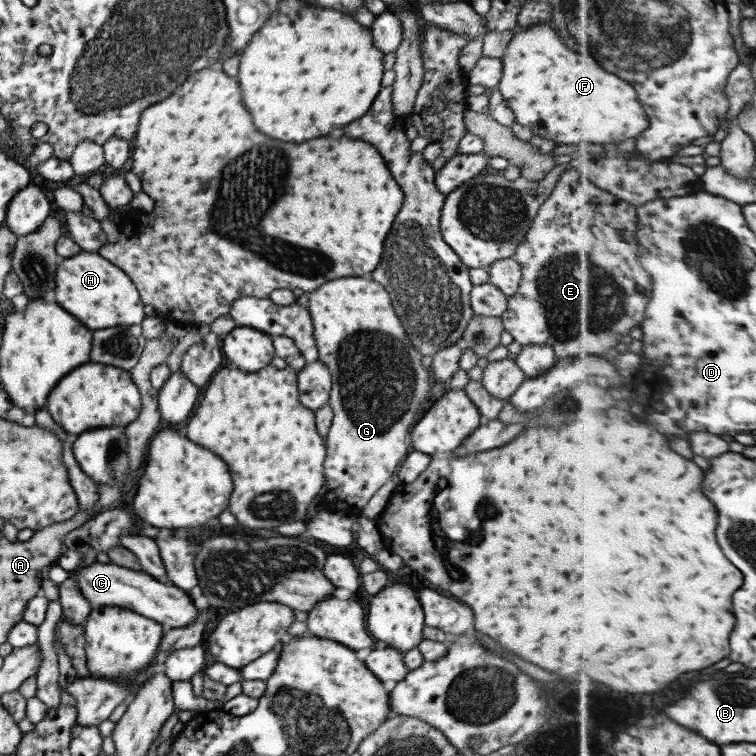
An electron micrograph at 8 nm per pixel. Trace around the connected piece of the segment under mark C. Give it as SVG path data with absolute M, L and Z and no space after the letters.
M96 560L87 566L68 572L76 581L78 589L90 608L96 606L120 606L137 614L150 618L160 625L172 629L182 628L196 620L198 604L191 600L189 593L173 585L155 580L151 575L142 571L134 571L111 562L98 563Z

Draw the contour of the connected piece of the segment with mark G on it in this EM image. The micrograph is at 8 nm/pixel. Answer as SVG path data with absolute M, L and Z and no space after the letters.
M357 276L335 278L305 293L302 300L312 322L318 360L328 368L332 382L328 405L333 416L324 440L324 485L317 497L326 510L358 512L373 493L392 478L400 462L412 450L408 434L424 410L422 403L434 380L429 369L420 365L421 354L411 346L411 340L401 330L399 320L389 306L389 294L377 282Z

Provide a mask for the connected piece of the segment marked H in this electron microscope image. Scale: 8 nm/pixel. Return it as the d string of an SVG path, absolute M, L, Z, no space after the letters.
M79 251L57 265L55 272L55 302L63 306L89 330L101 330L111 326L131 326L144 319L139 293L130 278L95 252Z

